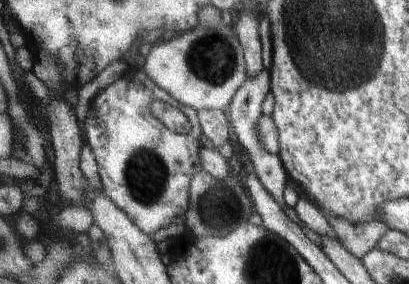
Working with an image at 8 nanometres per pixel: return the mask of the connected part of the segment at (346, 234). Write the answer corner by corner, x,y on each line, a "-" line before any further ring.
290,178
290,185
298,192
299,198
313,202
326,216
329,223
332,225
334,231
342,241
342,245
346,249
350,249
354,255
360,258
366,257
373,252
374,249
379,248
379,241
382,237
390,231
390,225
386,221
372,221
370,223
352,223
348,219
340,219
338,215
332,215
328,209
322,209
316,201
311,200
302,185
294,182

